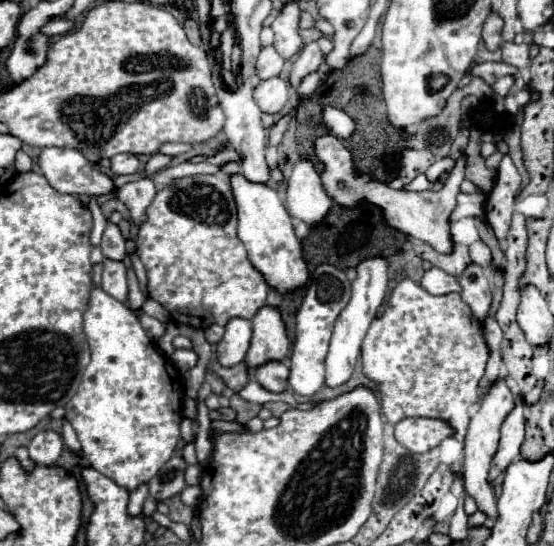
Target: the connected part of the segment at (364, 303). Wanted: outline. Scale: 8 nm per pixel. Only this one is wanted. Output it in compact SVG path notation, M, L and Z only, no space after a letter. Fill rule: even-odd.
M368 258L366 262L360 262L356 266L356 272L358 272L358 278L352 282L352 298L344 308L344 312L340 314L330 340L330 352L326 358L326 386L330 388L342 386L344 382L350 380L356 360L360 356L360 344L368 332L370 322L376 318L388 288L388 264L384 258Z

